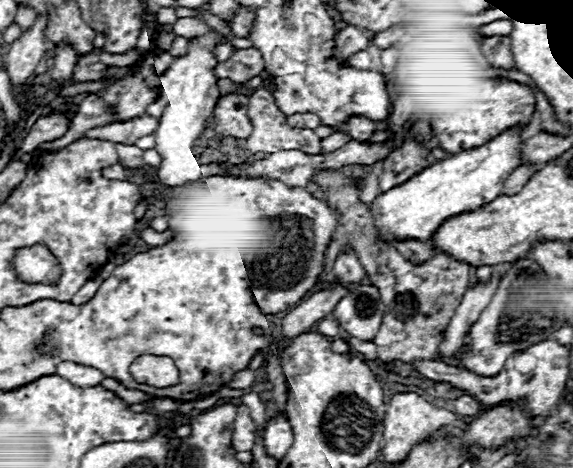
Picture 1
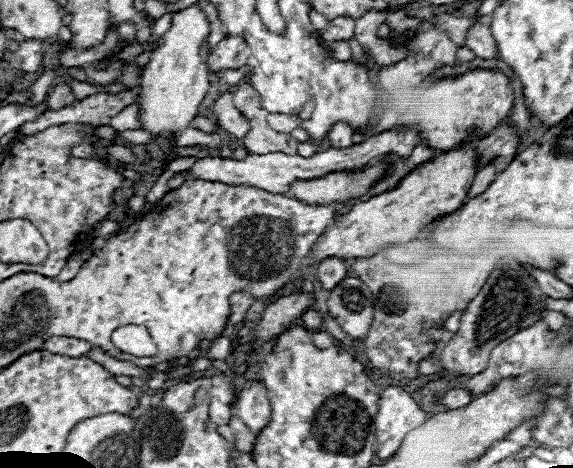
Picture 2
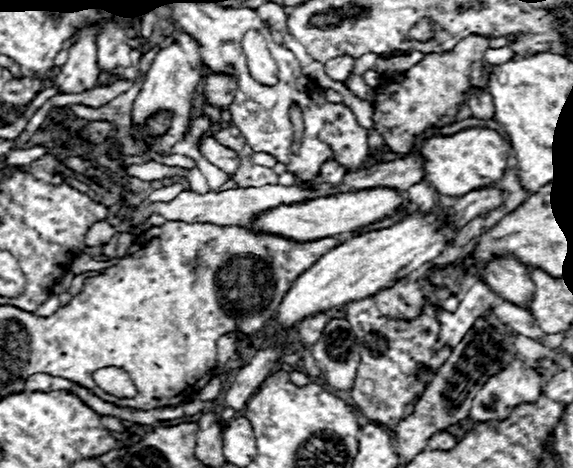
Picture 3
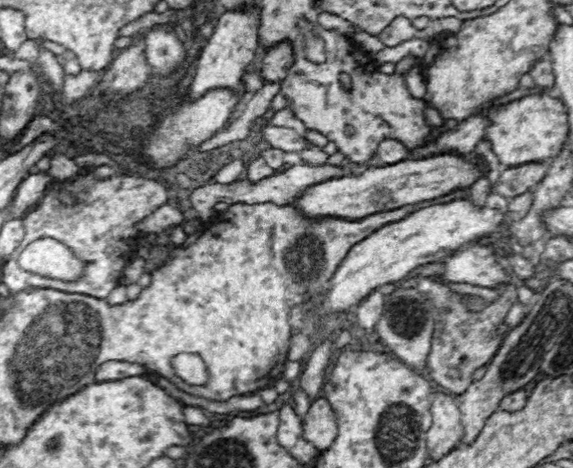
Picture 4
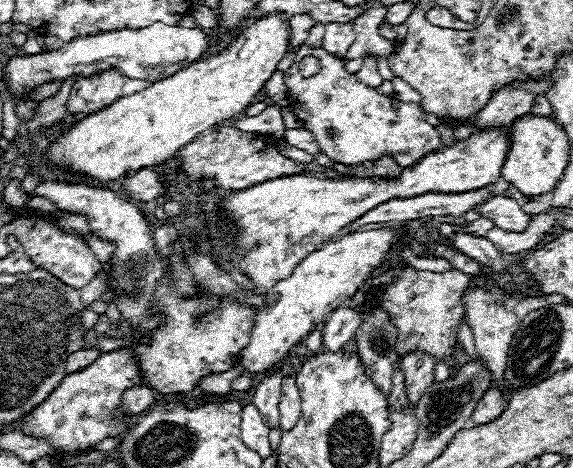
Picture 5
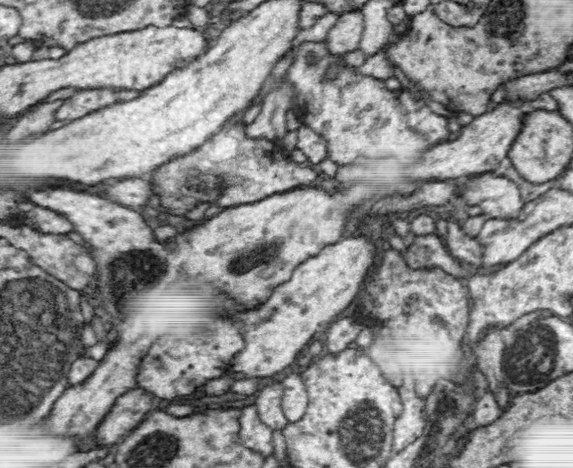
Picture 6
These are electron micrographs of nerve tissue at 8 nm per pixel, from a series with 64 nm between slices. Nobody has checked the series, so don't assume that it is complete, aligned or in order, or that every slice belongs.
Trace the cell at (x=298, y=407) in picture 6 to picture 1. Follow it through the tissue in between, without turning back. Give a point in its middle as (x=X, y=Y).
(x=279, y=438)

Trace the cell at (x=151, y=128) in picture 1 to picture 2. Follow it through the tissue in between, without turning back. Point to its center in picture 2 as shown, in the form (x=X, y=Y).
(x=98, y=109)

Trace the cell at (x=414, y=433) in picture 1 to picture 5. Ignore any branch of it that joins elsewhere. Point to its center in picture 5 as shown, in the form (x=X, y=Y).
(x=400, y=440)

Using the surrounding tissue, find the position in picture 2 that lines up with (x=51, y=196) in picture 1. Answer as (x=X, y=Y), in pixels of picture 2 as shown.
(x=27, y=179)

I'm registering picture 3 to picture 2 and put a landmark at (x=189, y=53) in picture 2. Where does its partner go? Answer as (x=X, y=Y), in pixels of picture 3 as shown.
(x=175, y=94)

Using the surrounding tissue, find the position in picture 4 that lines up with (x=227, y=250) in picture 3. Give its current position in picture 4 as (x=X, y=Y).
(x=287, y=228)

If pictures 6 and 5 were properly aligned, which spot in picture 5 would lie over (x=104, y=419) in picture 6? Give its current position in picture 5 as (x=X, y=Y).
(x=103, y=410)

